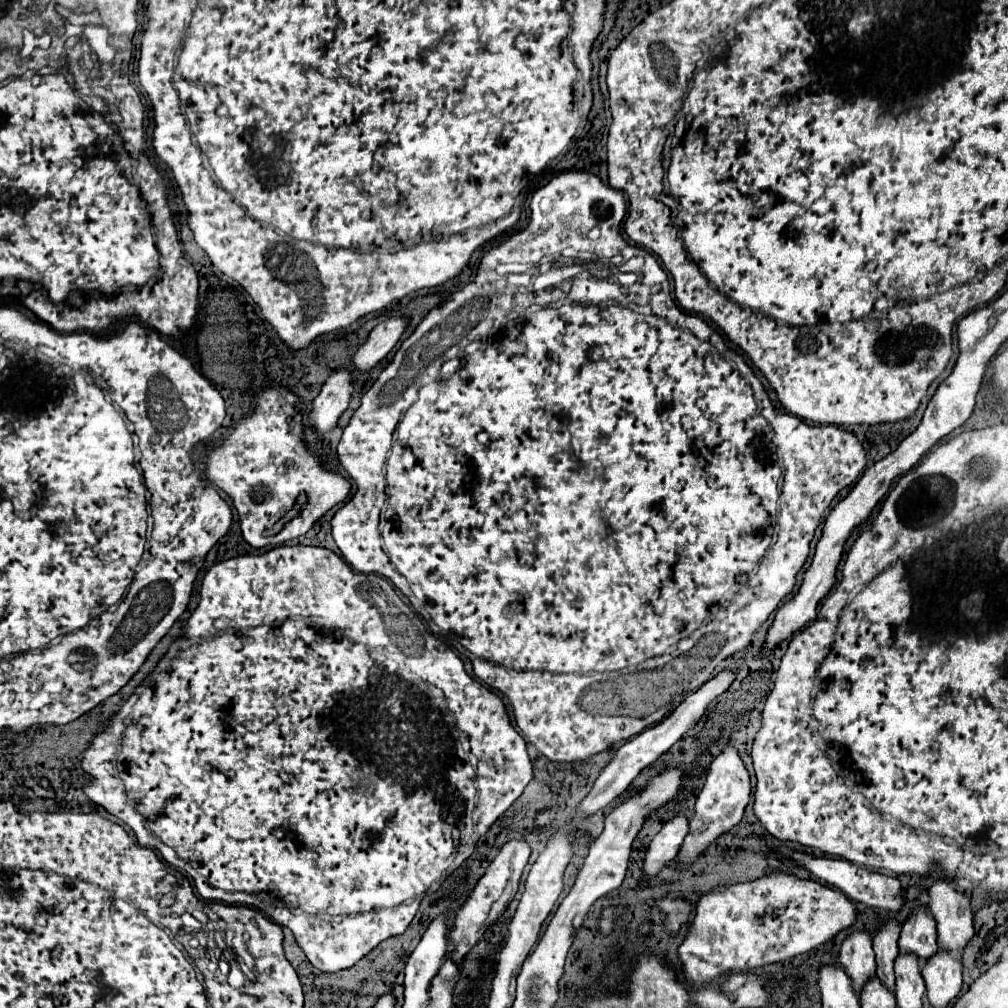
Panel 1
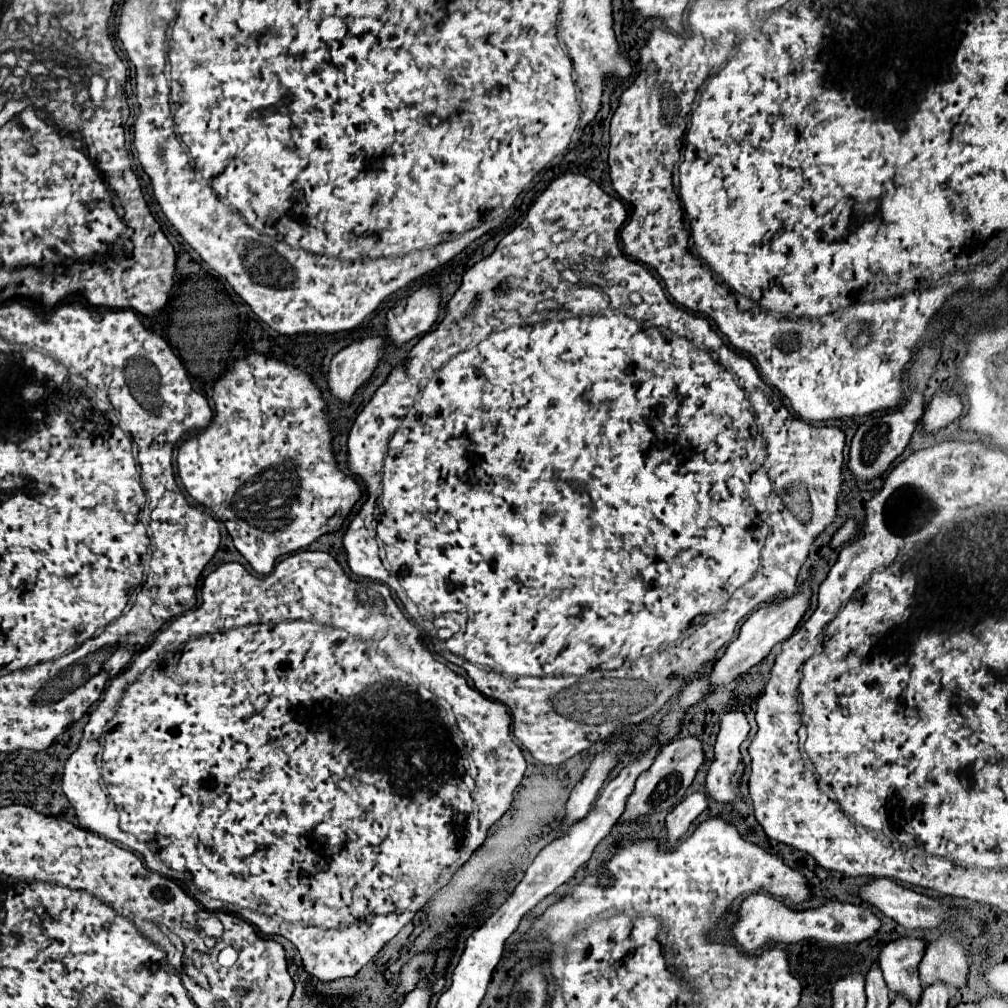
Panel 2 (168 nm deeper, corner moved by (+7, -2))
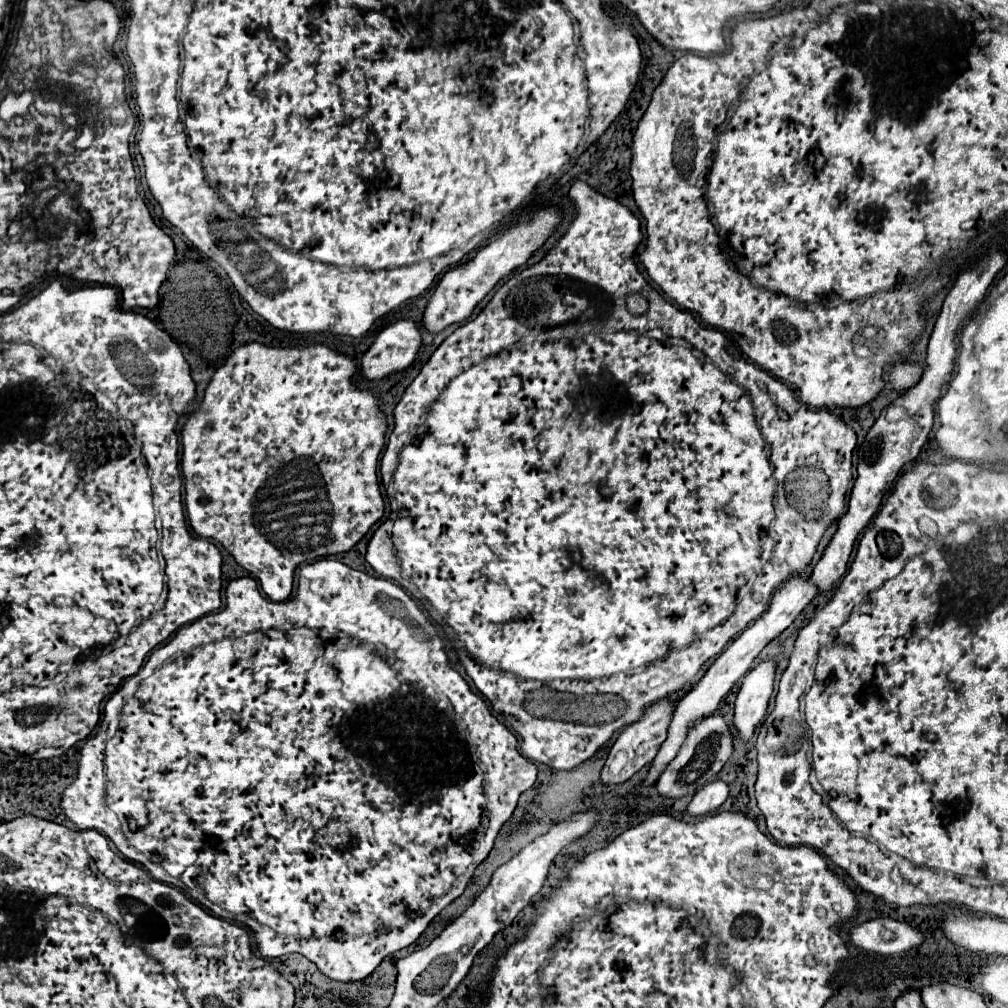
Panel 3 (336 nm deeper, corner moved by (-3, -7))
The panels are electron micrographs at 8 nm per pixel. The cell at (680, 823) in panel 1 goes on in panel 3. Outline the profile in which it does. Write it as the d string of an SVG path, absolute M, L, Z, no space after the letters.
M715 780L711 784L707 784L705 788L701 788L693 800L689 802L687 810L689 814L693 816L703 816L707 812L713 812L713 810L719 810L721 804L727 800L729 792L727 792L727 784L723 780Z

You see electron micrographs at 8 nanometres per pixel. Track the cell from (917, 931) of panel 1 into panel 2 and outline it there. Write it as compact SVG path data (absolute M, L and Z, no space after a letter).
M901 937L889 941L879 955L879 965L889 991L903 993L913 1005L921 997L919 963L925 955L925 941L913 937Z

